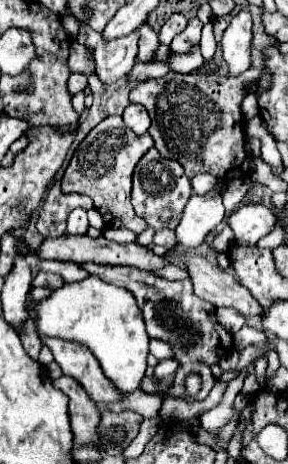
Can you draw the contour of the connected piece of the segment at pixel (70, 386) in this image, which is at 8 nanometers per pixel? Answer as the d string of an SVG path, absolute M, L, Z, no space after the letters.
M70 376L56 378L54 386L70 398L68 410L74 432L74 446L84 446L84 444L98 446L98 434L96 434L96 426L100 420L98 406L90 400L90 396L86 396L86 390L76 380L70 380Z

